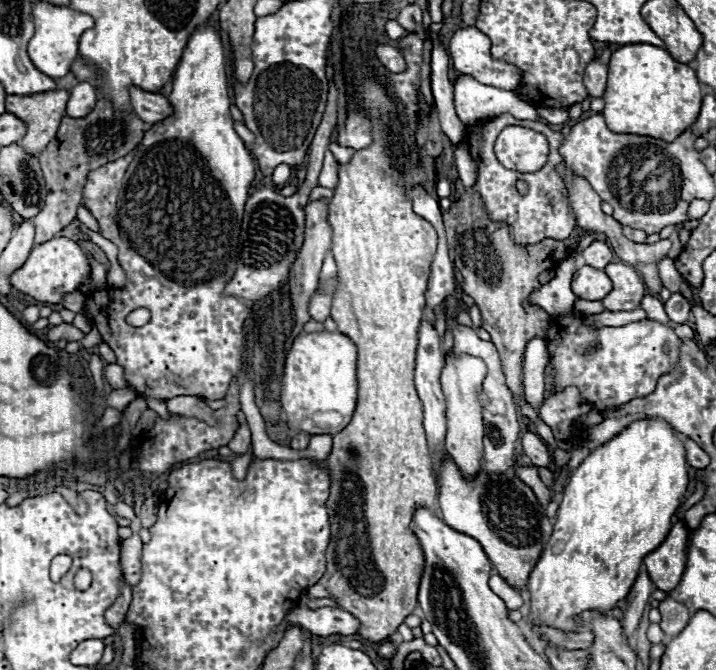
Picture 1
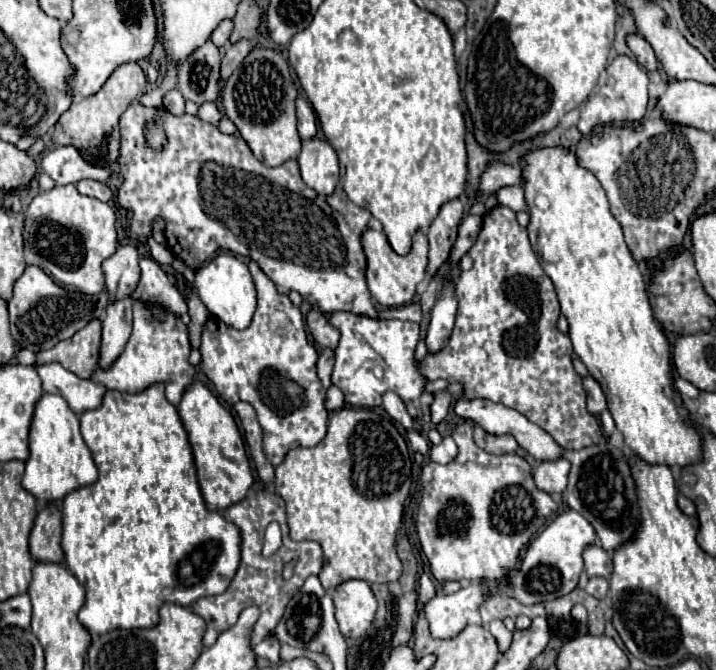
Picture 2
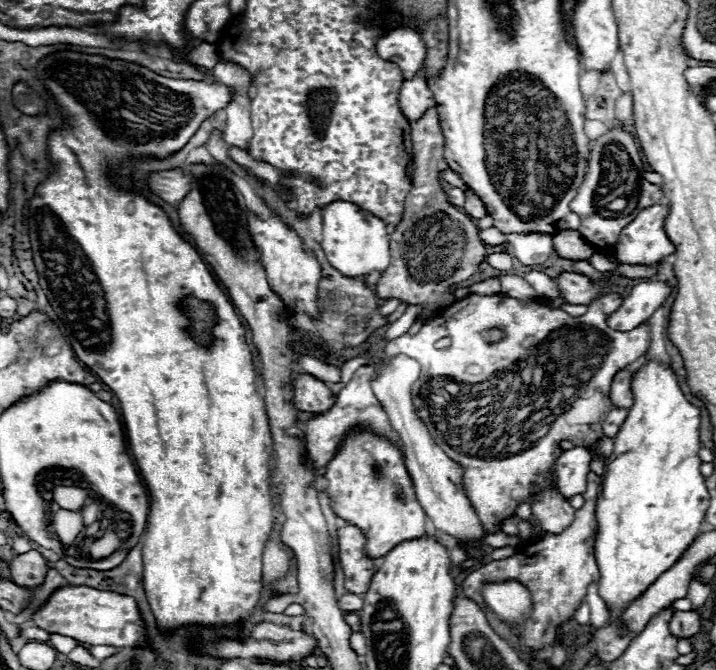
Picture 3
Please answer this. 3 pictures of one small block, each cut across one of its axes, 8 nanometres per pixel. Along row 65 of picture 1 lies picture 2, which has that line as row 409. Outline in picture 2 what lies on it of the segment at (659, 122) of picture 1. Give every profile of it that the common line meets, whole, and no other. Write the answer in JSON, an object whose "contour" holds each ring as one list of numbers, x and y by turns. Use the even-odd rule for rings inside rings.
{"contour":[[564,146,526,152,522,180,530,214,530,244,540,256,544,272,556,286,560,310,570,324,570,340,574,344,574,352,586,364,590,376,594,376,602,386,608,398,608,410,612,412,624,442,648,464,686,466,700,460,700,436,692,426,684,422,688,410,680,396,672,390,670,344,664,336,664,330,652,316,644,278,624,242,622,226,610,212,610,204,600,182,592,172,578,166,574,152]]}

